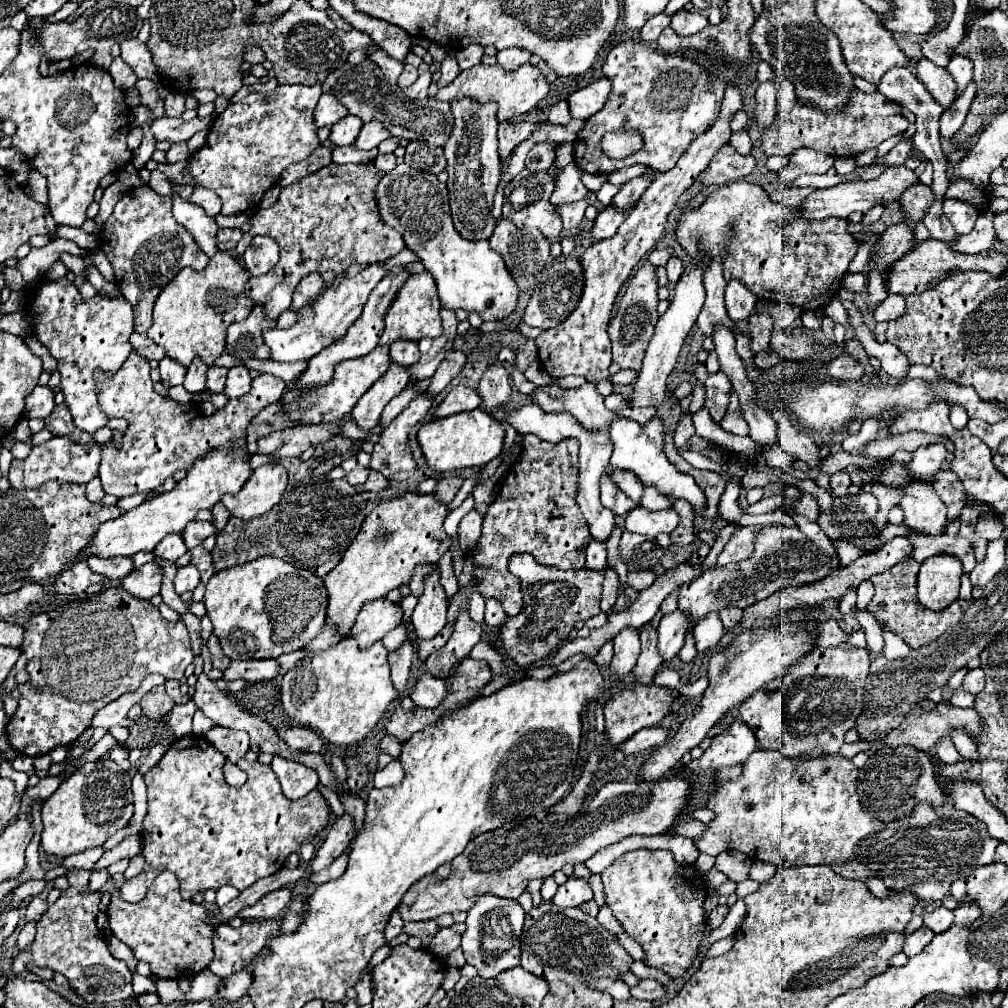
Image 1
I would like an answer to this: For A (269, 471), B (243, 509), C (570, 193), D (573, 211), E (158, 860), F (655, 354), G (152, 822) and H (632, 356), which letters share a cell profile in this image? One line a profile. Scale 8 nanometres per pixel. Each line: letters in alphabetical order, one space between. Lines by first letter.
A B
C
D
E G
F
H

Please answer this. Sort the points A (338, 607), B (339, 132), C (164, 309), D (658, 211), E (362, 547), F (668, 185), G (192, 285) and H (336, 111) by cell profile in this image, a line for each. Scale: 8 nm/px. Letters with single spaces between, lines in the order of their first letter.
A E
B
C G
D F
H

